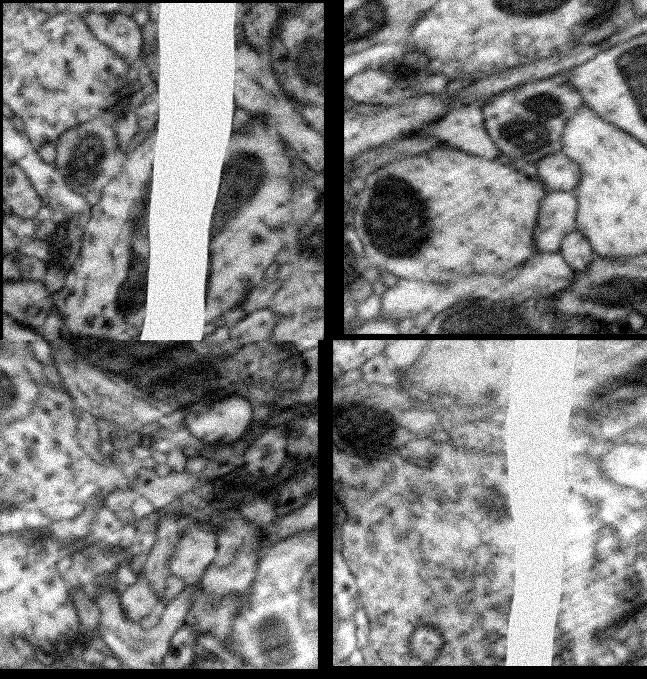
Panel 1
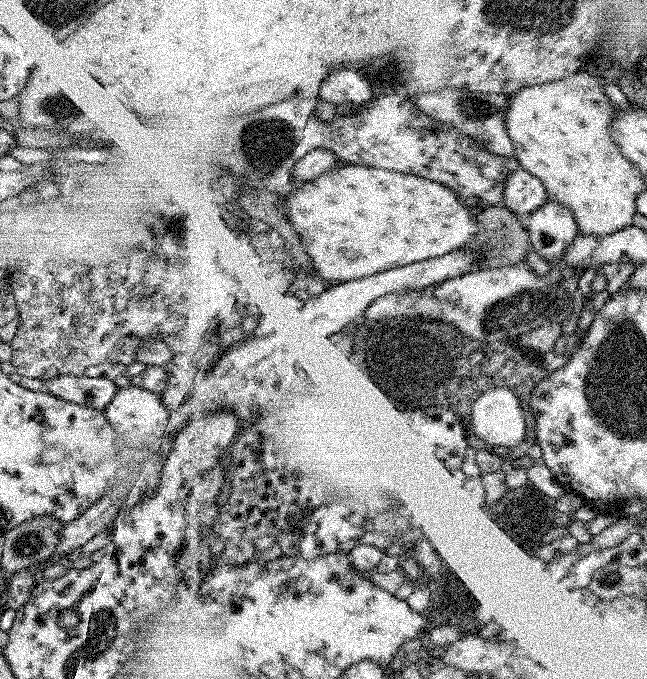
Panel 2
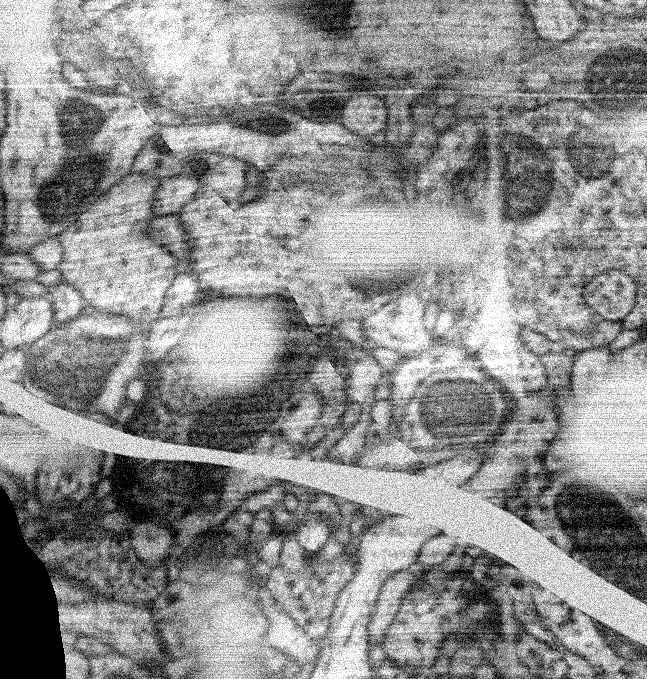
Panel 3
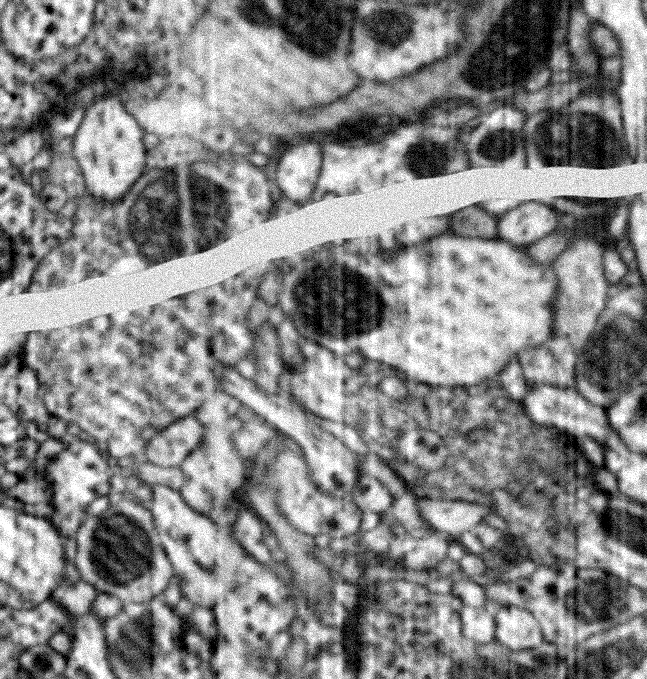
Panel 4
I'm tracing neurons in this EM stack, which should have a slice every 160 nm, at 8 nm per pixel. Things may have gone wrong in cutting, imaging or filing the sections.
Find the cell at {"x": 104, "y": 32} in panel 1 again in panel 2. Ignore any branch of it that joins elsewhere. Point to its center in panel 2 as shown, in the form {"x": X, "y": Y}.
{"x": 94, "y": 393}

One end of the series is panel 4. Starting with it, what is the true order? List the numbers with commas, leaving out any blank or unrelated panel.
4, 3, 1, 2

